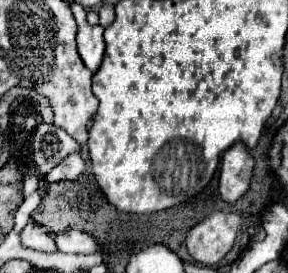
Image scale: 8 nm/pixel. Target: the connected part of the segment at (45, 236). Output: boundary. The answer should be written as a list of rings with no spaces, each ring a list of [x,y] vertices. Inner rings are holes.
[[[29,221],[27,227],[21,231],[21,245],[27,247],[27,249],[33,249],[33,251],[55,251],[55,241],[51,239],[49,233],[43,231],[41,225]]]

